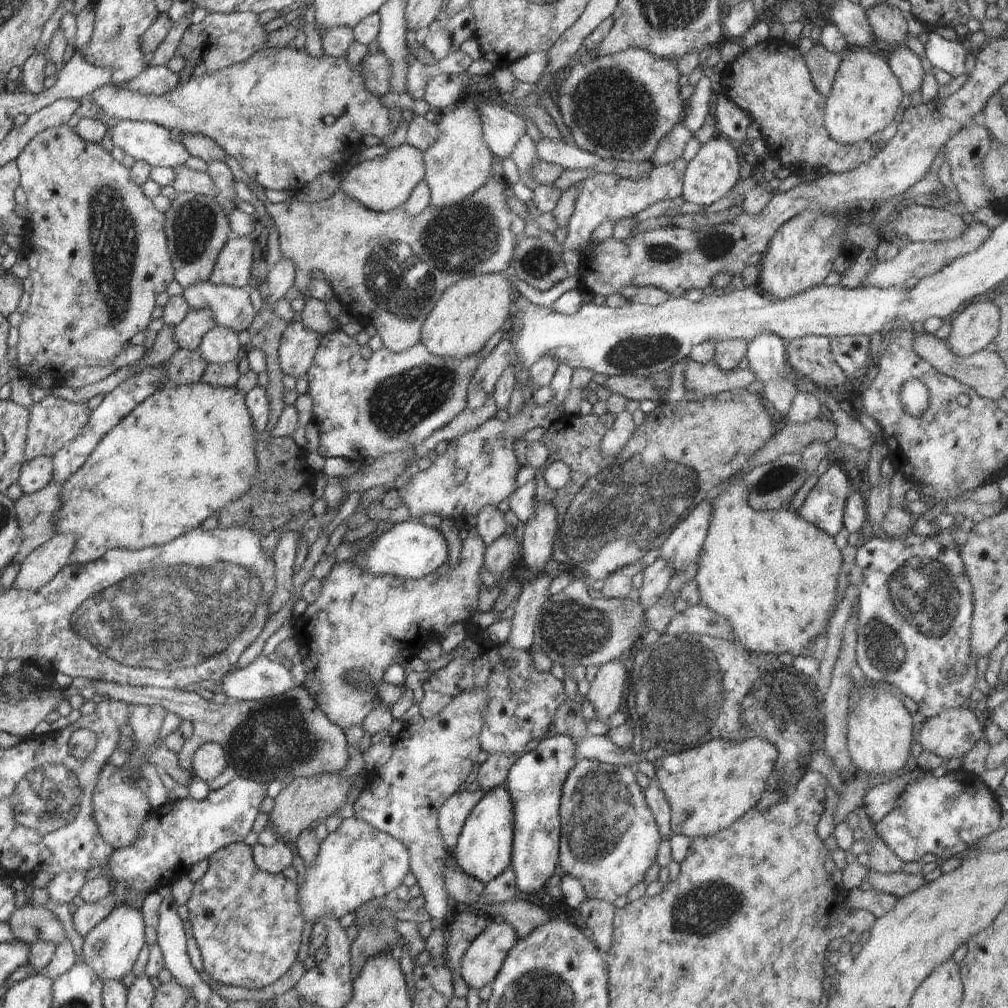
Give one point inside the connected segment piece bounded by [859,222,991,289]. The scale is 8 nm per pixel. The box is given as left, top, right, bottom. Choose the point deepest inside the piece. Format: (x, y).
(918, 259)

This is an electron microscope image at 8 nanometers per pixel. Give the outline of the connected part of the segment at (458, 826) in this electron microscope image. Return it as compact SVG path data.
M462 790L450 796L438 808L438 832L442 836L442 846L447 851L454 849L464 822L484 796L482 790L474 790L474 793Z

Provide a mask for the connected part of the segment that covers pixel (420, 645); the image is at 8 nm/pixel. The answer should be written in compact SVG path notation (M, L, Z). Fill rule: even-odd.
M475 529L469 532L468 538L461 544L460 564L456 568L448 568L440 576L433 573L419 580L390 576L374 578L354 564L342 562L335 563L328 575L320 580L320 596L293 622L293 630L294 638L299 644L299 660L304 664L306 676L310 674L320 682L317 704L334 725L342 730L361 726L366 716L383 703L382 698L377 696L377 688L384 683L385 670L395 664L395 658L399 654L404 658L417 656L427 643L441 641L446 636L446 630L453 624L470 623L474 616L472 612L481 609L484 587L480 570L484 567L486 547ZM350 670L366 670L370 688L356 690L347 684L344 674Z

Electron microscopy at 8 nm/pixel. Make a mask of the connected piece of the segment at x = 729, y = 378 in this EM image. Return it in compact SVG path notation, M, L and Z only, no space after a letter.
M690 360L684 369L684 388L707 397L734 388L746 389L752 382L757 382L752 370L736 369L728 374L720 370L714 360L708 363Z

